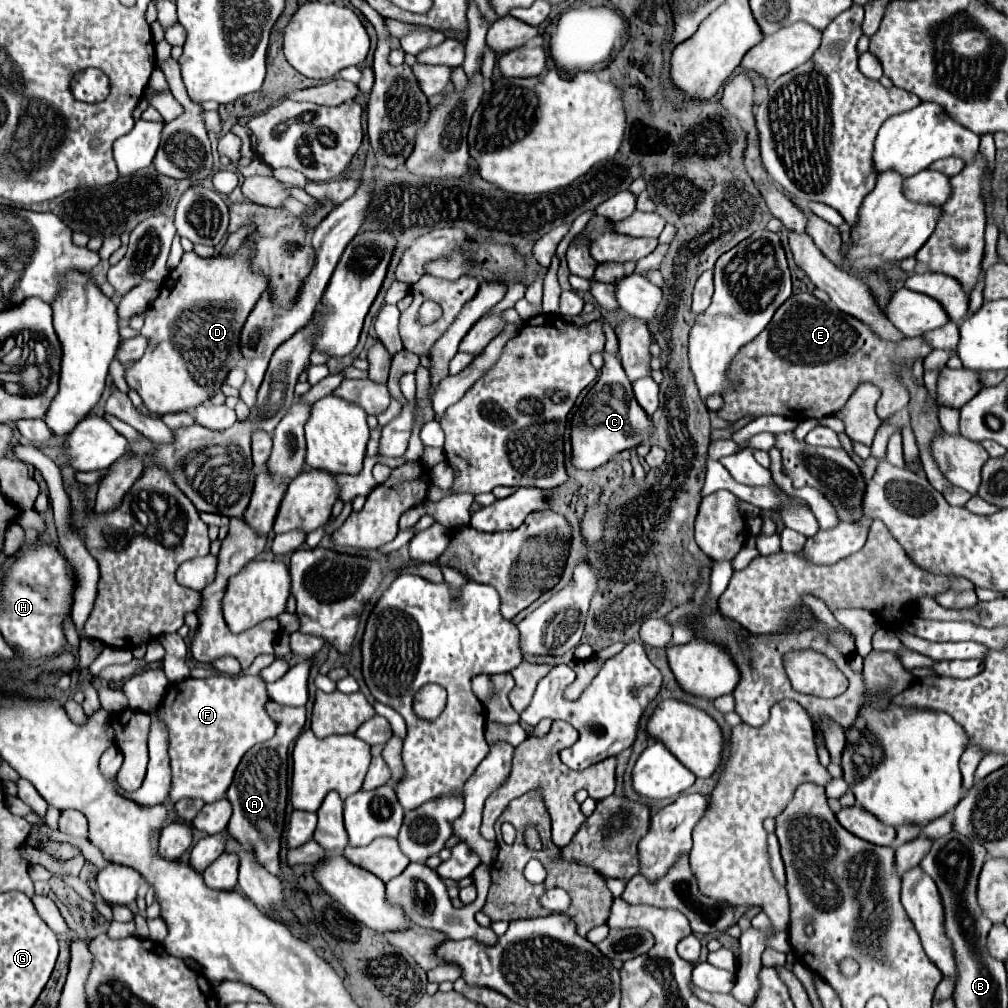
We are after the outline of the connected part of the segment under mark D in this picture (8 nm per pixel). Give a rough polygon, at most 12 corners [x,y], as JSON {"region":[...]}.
{"region":[[249,244],[185,252],[125,374],[151,416],[187,412],[241,360],[265,276]]}

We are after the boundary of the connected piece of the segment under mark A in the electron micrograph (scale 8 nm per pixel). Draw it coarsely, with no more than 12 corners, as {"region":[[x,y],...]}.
{"region":[[269,700],[277,732],[239,762],[229,832],[279,874],[287,750],[305,708]]}

